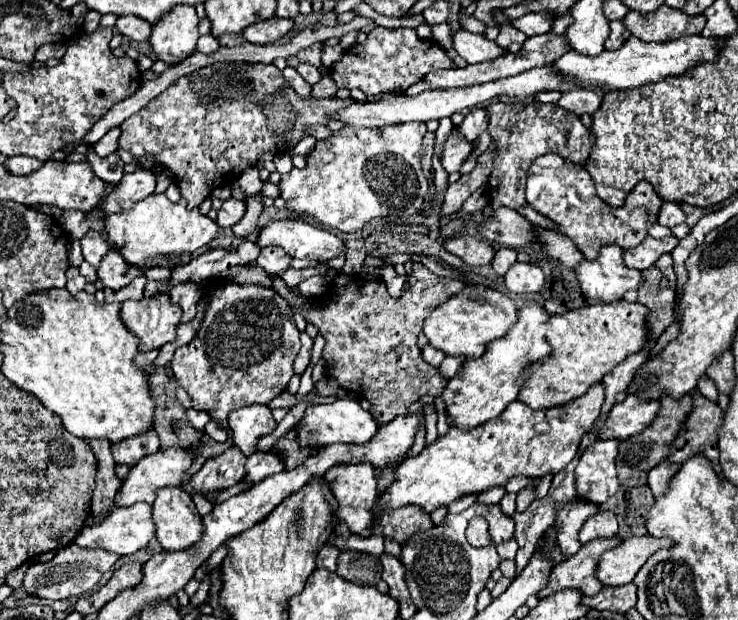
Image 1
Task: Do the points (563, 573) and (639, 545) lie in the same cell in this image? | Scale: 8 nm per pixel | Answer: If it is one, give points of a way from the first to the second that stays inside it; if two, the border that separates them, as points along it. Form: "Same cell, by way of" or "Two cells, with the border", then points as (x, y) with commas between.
Two cells, with the border (605, 587), (598, 580), (597, 575), (600, 556), (608, 550), (619, 546), (623, 539)

